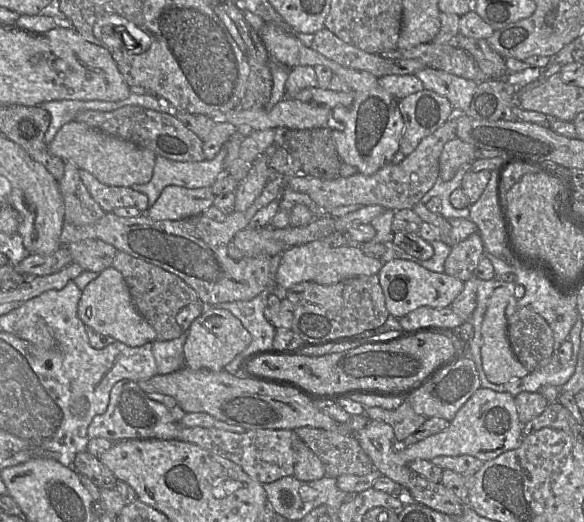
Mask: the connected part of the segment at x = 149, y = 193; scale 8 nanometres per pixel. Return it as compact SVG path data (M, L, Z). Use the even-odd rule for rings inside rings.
M225 145L211 160L182 162L156 155L151 180L146 184L132 185L131 189L144 193L148 197L150 208L166 186L175 185L189 189L211 187L224 171L226 155Z

